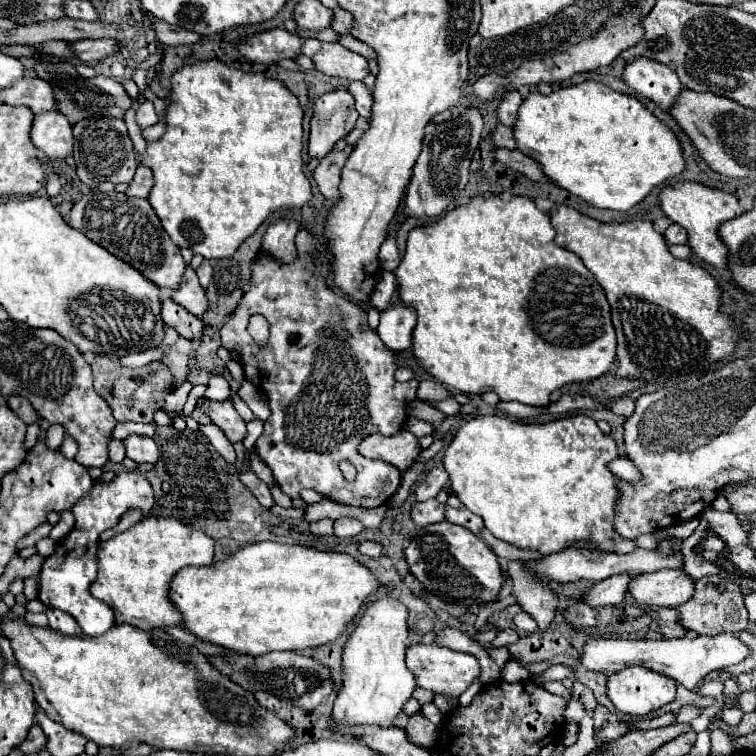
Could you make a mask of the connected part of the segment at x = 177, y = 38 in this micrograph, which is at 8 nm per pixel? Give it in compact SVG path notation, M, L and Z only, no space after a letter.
M154 21L152 23L156 37L162 45L166 47L180 47L180 45L192 45L192 43L200 43L202 35L194 35L194 31L182 31L180 27L174 27L166 21Z

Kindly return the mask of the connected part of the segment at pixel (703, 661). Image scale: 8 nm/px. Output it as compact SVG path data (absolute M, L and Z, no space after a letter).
M722 633L722 635L700 635L700 637L680 637L680 639L640 639L640 641L626 641L626 639L592 639L586 643L584 653L580 657L580 663L588 671L604 671L604 673L616 673L632 665L642 665L646 669L652 669L654 673L666 675L678 683L682 683L686 689L694 691L696 683L702 681L710 671L716 669L728 669L730 665L736 665L750 657L752 651L746 643L742 643L734 633Z

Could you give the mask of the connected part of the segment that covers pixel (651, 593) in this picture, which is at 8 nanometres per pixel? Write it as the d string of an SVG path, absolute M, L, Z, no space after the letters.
M684 569L642 573L632 579L630 595L640 605L680 607L682 603L694 597L694 579L690 579Z

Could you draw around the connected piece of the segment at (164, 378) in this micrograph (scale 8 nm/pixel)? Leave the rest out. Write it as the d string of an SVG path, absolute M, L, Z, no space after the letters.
M96 355L90 365L94 373L94 389L108 401L118 423L152 423L152 415L162 409L164 393L170 393L174 385L170 369L162 361L148 363L140 369L128 369L122 367L114 355Z

